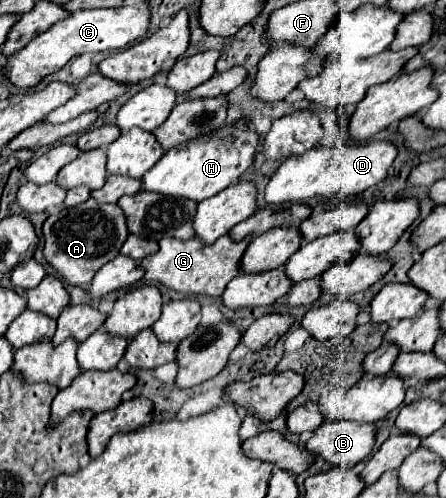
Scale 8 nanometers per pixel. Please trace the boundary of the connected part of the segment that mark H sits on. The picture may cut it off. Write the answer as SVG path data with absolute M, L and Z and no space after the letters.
M243 123L237 127L223 127L219 133L211 133L209 139L193 139L189 143L183 143L181 147L167 151L159 159L159 163L155 163L155 167L151 167L147 175L143 175L143 191L201 203L203 199L209 199L231 183L239 181L241 173L253 163L257 139L259 135L255 131L249 131L247 123Z

